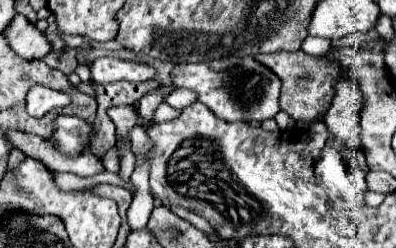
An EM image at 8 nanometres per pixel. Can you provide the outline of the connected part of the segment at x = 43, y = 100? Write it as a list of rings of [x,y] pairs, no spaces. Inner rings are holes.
[[[35,86],[27,94],[27,112],[35,114],[35,118],[43,118],[51,110],[61,110],[71,104],[71,98],[65,92]]]

